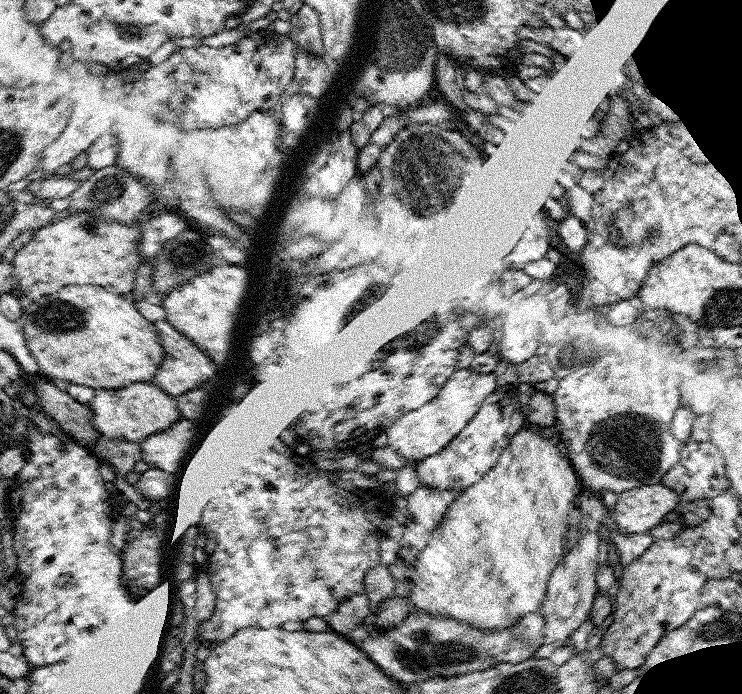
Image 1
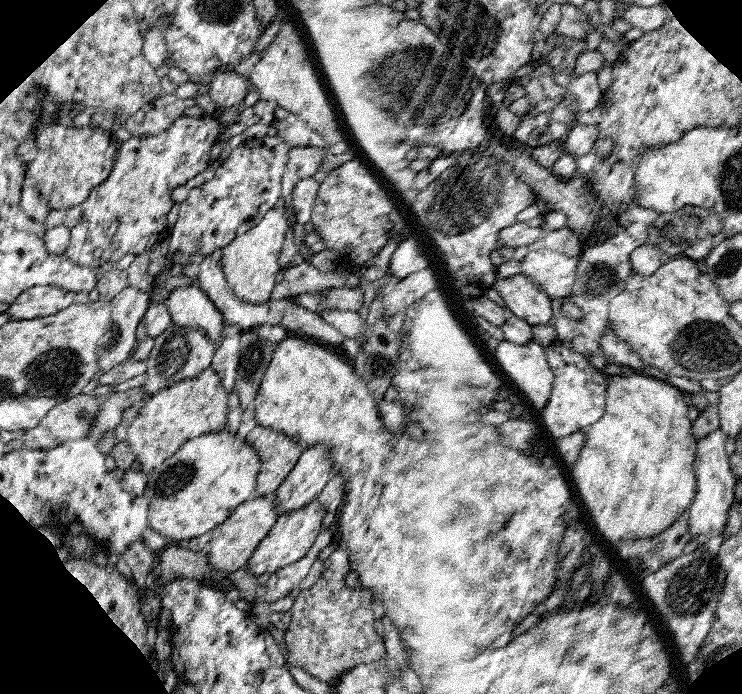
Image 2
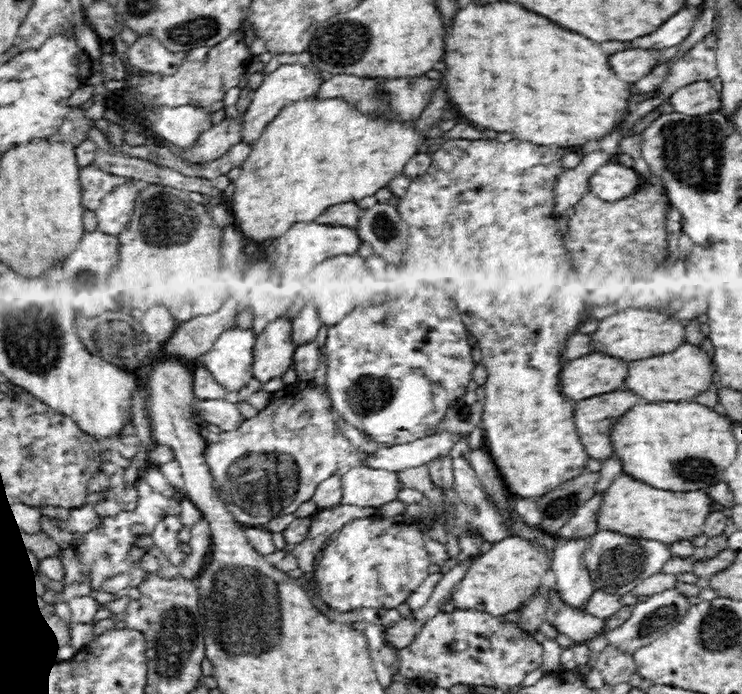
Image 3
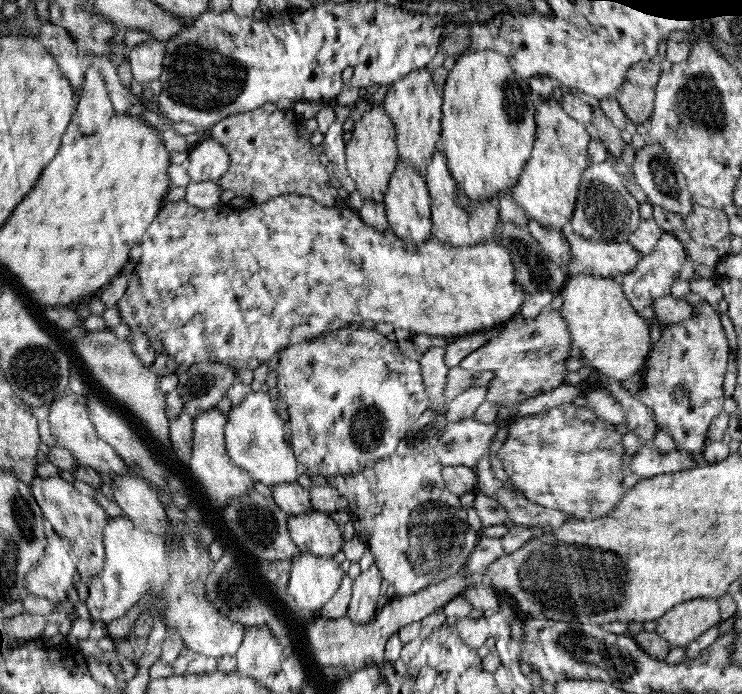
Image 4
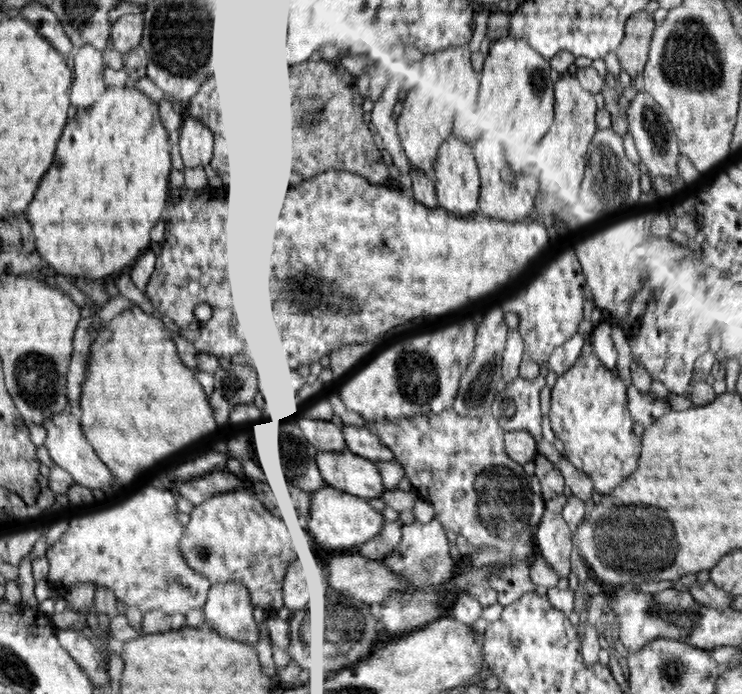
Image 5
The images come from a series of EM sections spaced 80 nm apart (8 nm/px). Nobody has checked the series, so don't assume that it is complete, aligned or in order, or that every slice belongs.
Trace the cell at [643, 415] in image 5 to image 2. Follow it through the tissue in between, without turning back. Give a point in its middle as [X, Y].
[239, 194]

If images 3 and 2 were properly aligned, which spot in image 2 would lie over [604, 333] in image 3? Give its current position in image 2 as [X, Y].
[309, 529]

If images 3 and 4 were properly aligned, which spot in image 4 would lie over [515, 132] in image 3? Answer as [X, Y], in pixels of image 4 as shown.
[130, 244]

